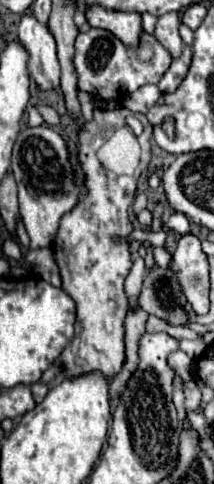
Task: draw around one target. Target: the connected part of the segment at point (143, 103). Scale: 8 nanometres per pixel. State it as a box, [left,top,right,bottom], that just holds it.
[124,84,160,112]

